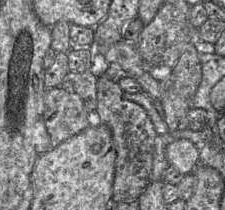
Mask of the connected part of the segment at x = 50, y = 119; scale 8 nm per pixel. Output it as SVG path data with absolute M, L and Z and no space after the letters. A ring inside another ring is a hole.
M60 86L45 89L44 122L52 148L90 125L101 124L99 116L89 112L77 94L70 93Z

